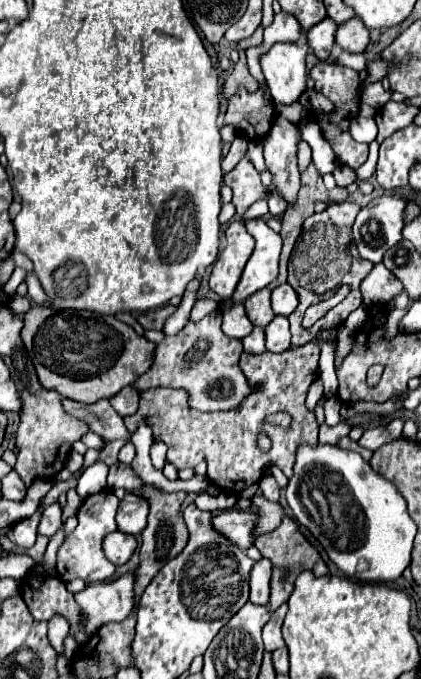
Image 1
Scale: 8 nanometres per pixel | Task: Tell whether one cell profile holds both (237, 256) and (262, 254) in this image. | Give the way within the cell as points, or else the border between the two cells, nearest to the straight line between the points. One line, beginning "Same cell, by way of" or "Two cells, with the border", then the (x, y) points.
Two cells, with the border (224, 303), (233, 296), (241, 280), (243, 269), (255, 248), (255, 240), (247, 231), (245, 222)

